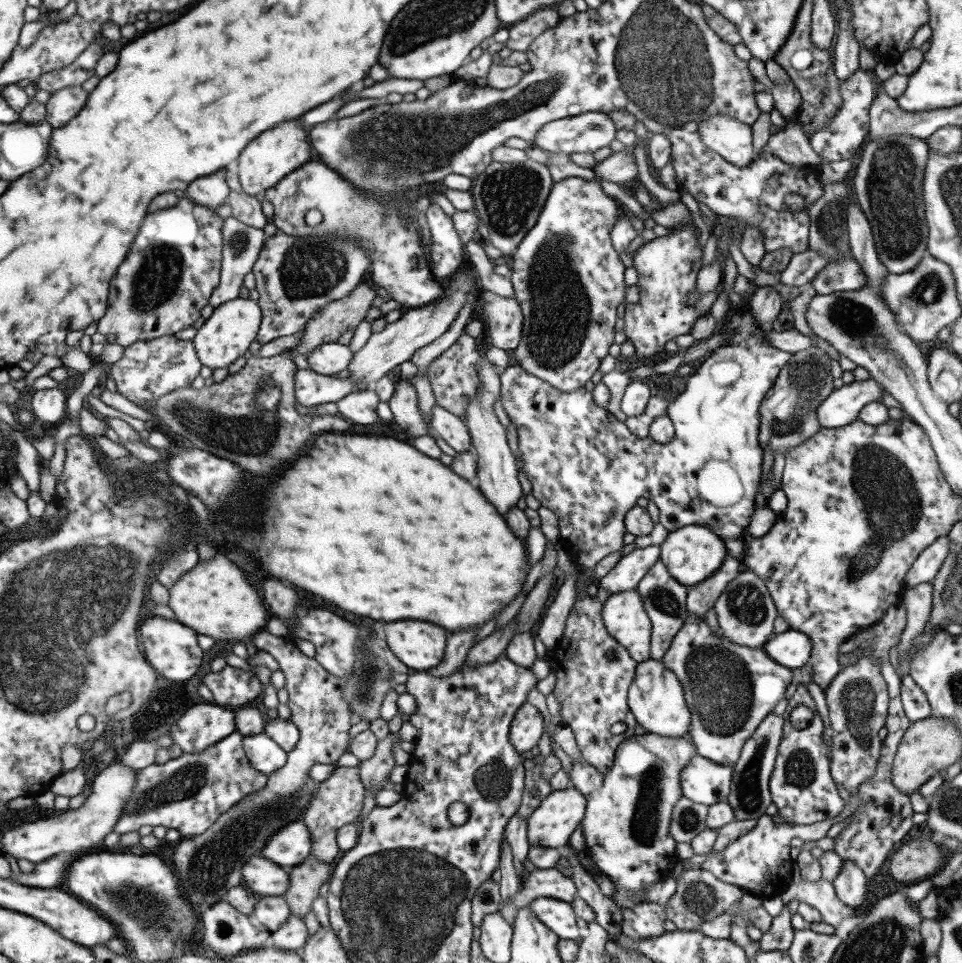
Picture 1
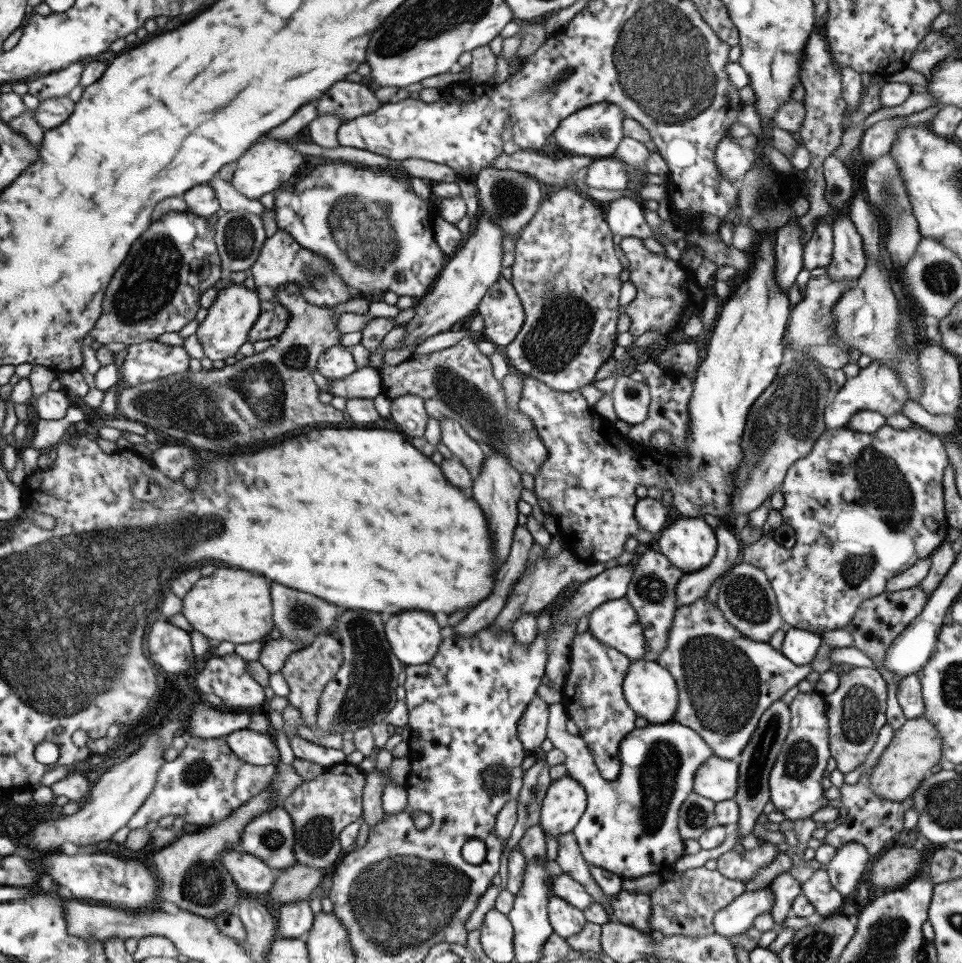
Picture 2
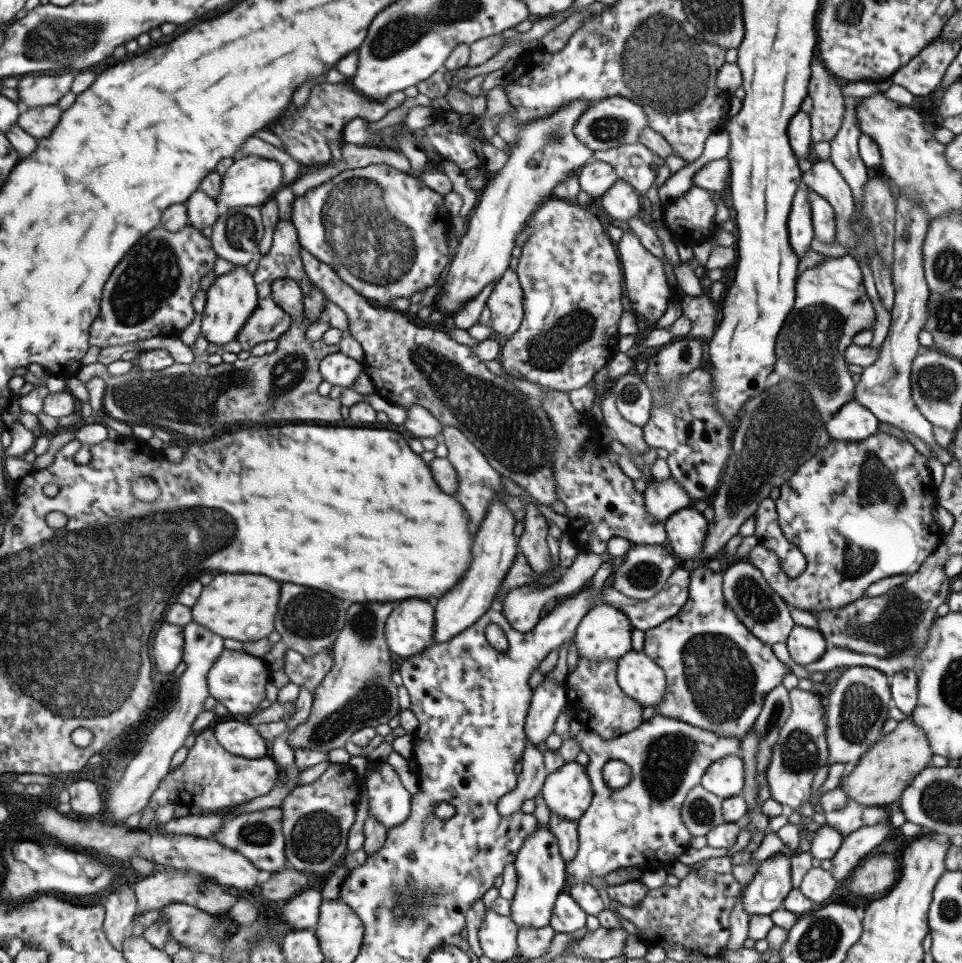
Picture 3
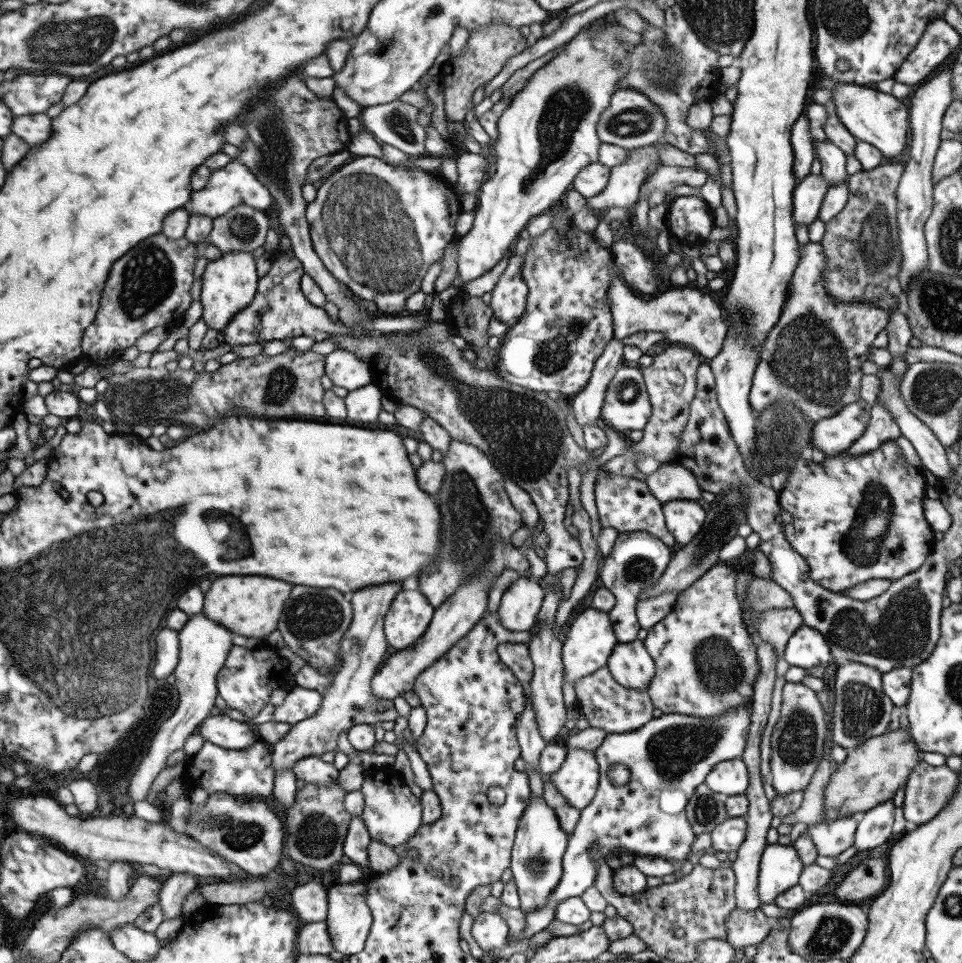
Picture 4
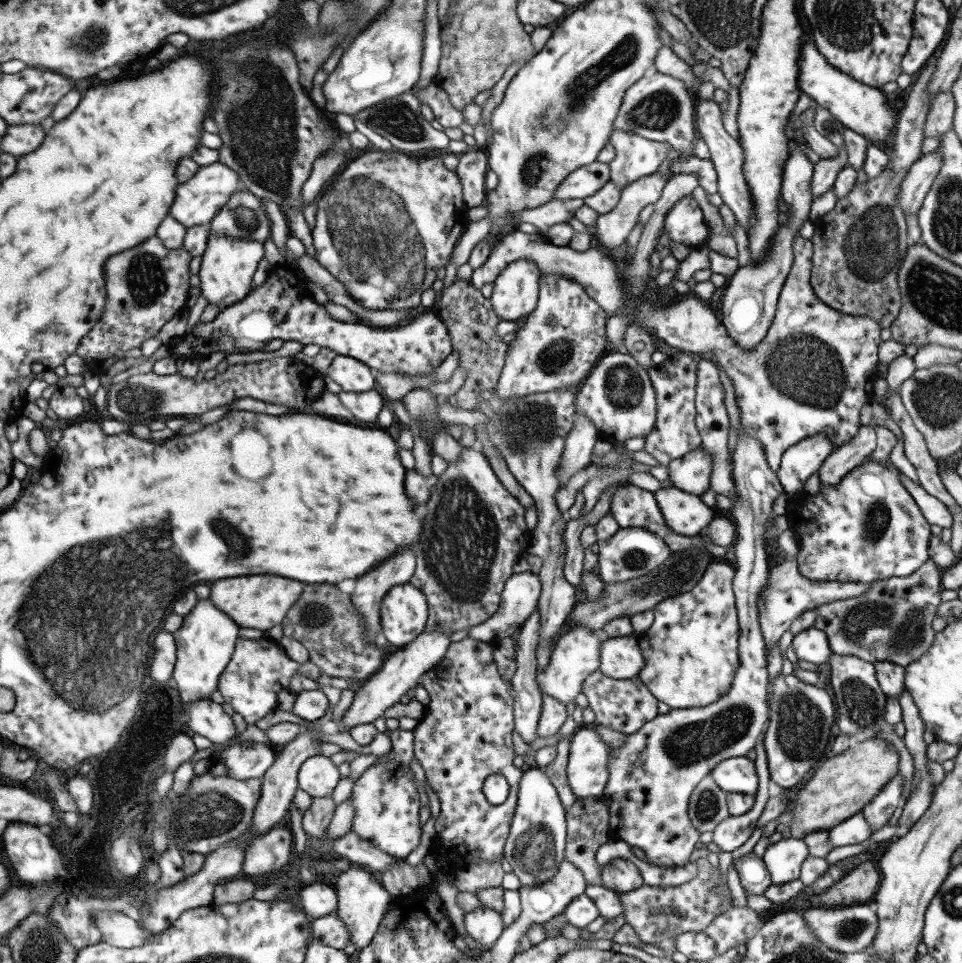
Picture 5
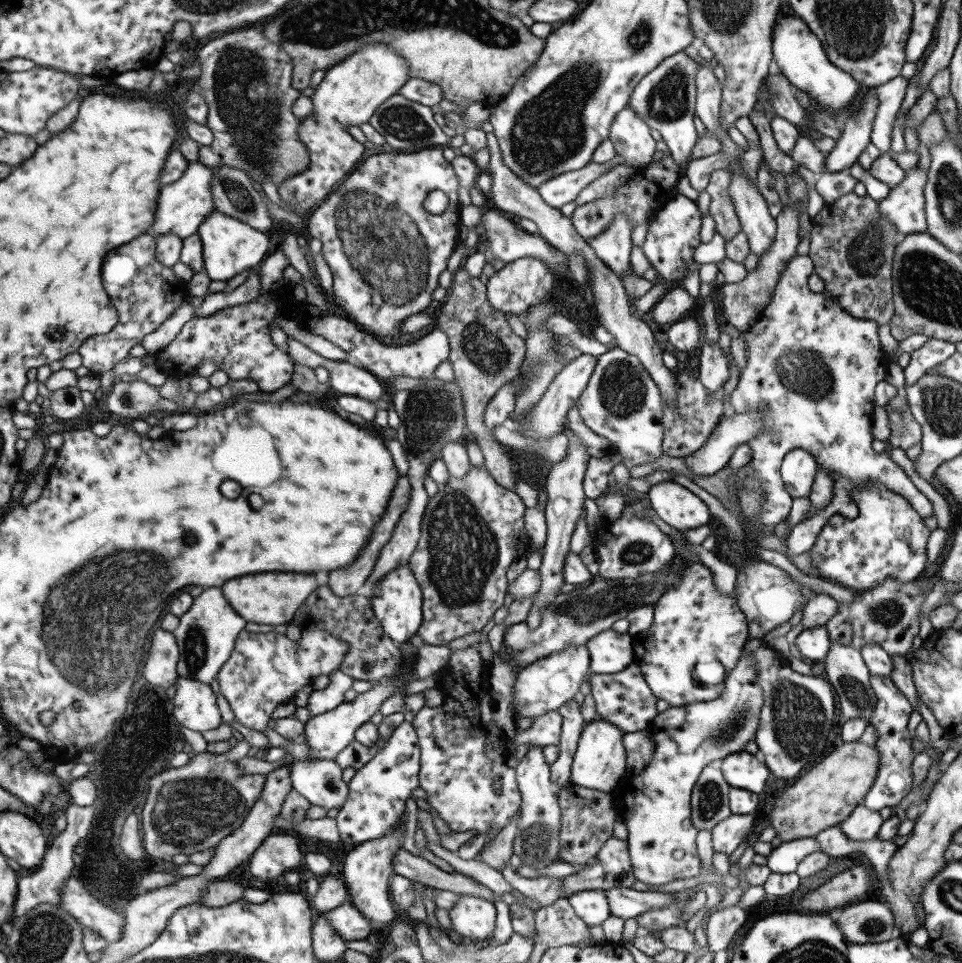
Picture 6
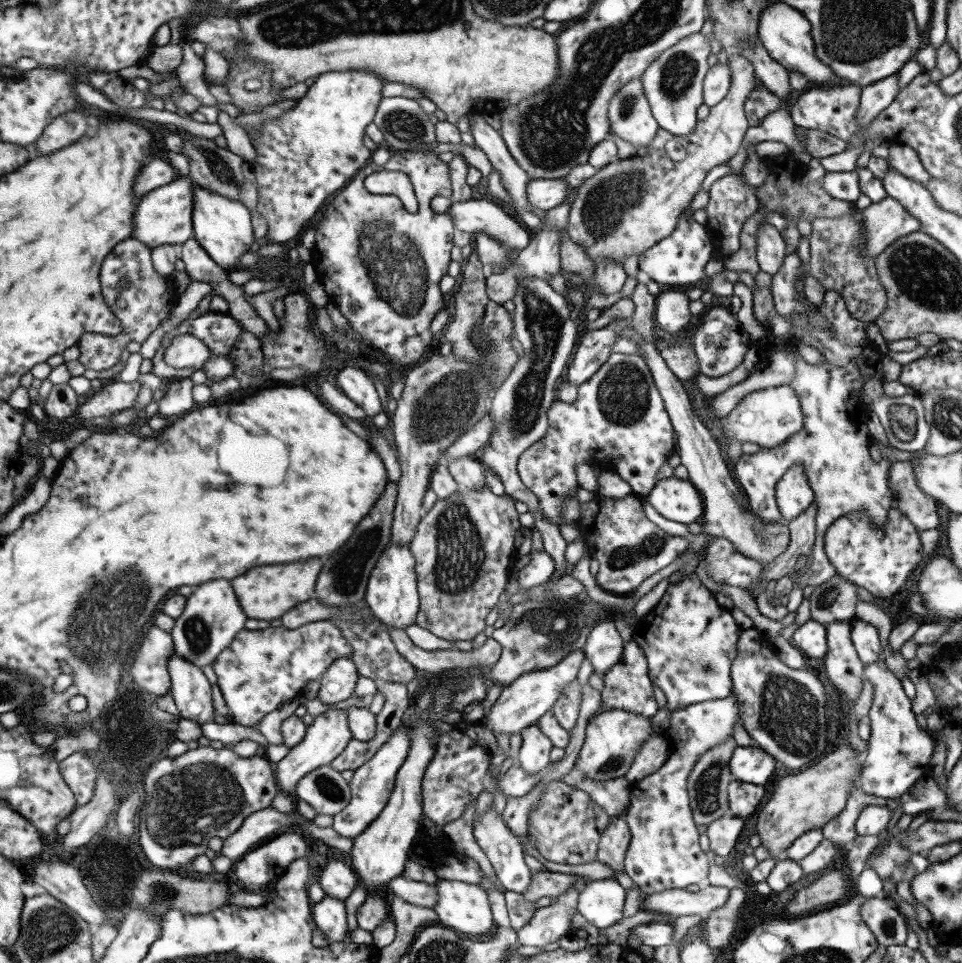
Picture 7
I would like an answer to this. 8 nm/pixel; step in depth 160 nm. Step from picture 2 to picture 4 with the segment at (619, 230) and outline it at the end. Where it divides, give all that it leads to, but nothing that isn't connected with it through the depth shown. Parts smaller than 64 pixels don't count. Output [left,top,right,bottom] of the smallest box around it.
[585,145,658,210]

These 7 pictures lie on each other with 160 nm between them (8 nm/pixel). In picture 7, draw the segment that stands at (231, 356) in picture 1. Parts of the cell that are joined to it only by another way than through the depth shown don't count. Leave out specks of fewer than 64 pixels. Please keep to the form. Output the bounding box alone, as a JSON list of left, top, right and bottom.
[192,183,255,270]

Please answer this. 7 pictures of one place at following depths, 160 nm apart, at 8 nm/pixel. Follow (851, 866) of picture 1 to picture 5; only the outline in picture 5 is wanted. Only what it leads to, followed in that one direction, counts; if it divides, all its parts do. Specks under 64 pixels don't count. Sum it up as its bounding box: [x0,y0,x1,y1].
[862,771,903,833]

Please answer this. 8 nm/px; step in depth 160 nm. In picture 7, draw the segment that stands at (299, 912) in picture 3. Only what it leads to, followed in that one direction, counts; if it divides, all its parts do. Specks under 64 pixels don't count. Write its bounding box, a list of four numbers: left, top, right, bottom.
[319,860,359,902]

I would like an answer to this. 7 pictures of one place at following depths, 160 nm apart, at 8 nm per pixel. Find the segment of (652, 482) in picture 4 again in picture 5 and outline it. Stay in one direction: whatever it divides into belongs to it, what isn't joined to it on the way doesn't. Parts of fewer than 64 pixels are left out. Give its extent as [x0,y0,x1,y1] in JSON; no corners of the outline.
[663,447,712,497]

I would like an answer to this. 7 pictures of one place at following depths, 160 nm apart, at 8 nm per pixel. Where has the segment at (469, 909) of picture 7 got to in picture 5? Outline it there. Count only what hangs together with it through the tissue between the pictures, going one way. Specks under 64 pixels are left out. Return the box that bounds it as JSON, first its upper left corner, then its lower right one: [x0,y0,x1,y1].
[463,907,504,947]

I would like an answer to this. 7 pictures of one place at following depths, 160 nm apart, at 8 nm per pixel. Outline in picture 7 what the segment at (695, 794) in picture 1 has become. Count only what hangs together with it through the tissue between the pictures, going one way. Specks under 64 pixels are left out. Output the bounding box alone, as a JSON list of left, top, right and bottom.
[727,745,776,787]

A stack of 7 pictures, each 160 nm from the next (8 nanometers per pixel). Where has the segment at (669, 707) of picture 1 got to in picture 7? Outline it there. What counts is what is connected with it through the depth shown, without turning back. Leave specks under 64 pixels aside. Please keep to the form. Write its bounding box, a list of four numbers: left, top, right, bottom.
[581,618,624,675]

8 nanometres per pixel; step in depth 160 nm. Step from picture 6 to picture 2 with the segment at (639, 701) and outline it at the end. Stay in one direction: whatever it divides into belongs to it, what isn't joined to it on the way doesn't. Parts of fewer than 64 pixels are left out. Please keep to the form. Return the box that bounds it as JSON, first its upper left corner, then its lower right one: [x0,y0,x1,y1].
[560,630,636,781]

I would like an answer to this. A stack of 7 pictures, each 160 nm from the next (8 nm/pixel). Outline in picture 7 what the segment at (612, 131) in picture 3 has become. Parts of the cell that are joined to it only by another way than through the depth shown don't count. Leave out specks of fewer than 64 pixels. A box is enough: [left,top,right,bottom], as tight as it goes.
[640,31,709,136]

